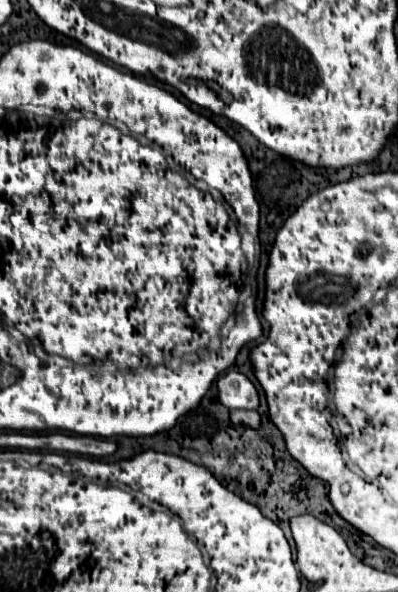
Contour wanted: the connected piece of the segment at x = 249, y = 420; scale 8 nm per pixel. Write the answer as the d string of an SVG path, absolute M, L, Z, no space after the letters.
M233 409L231 413L229 413L229 417L231 417L231 421L235 423L235 425L243 425L243 427L259 427L259 423L261 423L261 419L259 419L259 413L257 411L245 411L245 409Z

